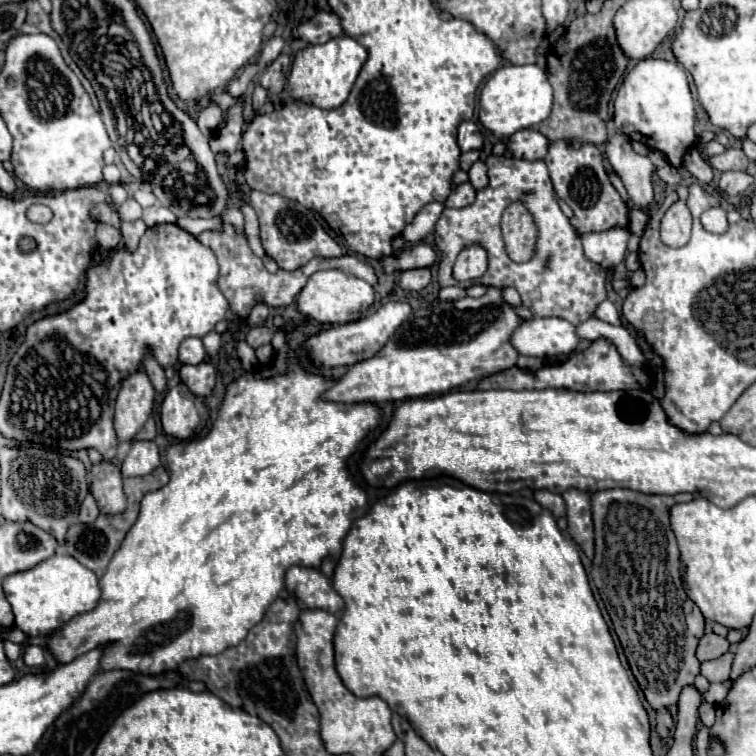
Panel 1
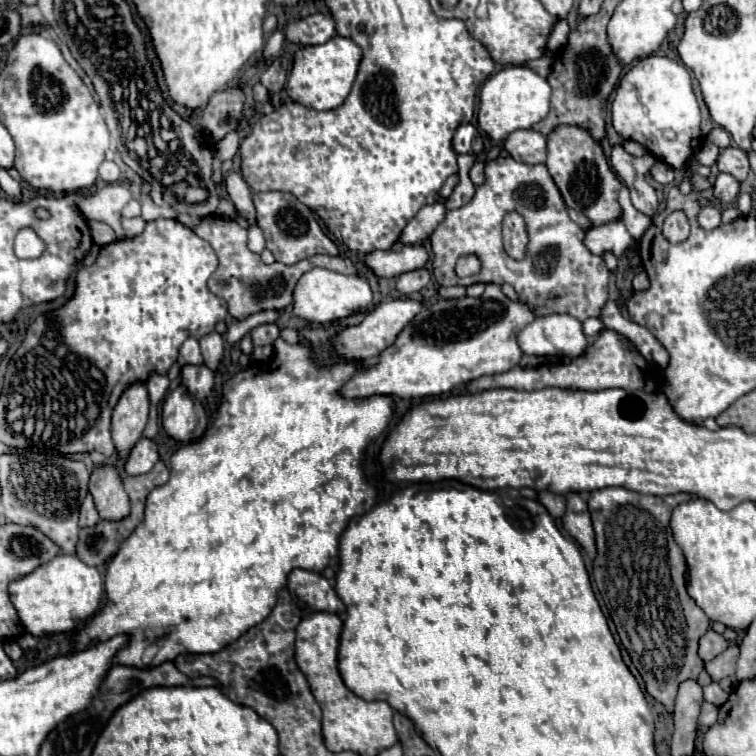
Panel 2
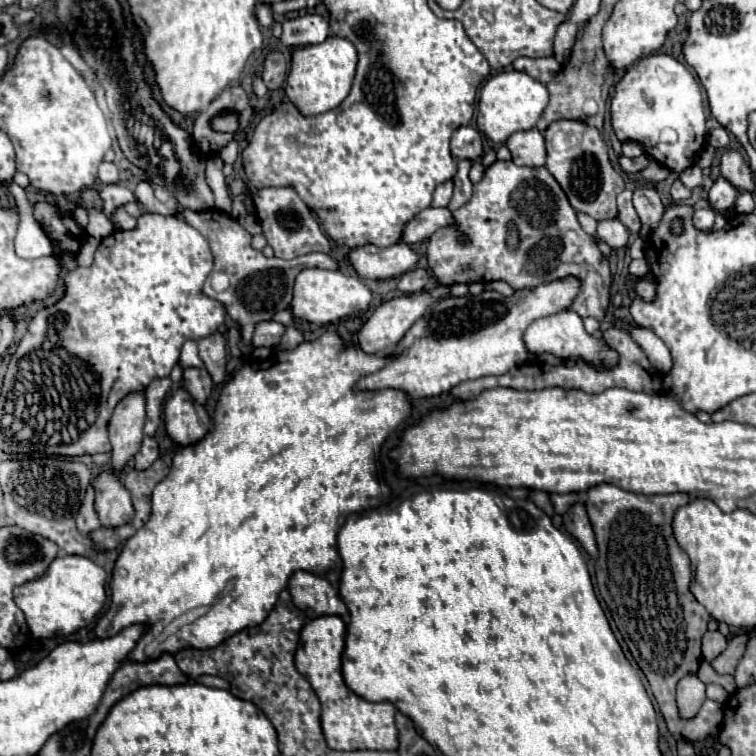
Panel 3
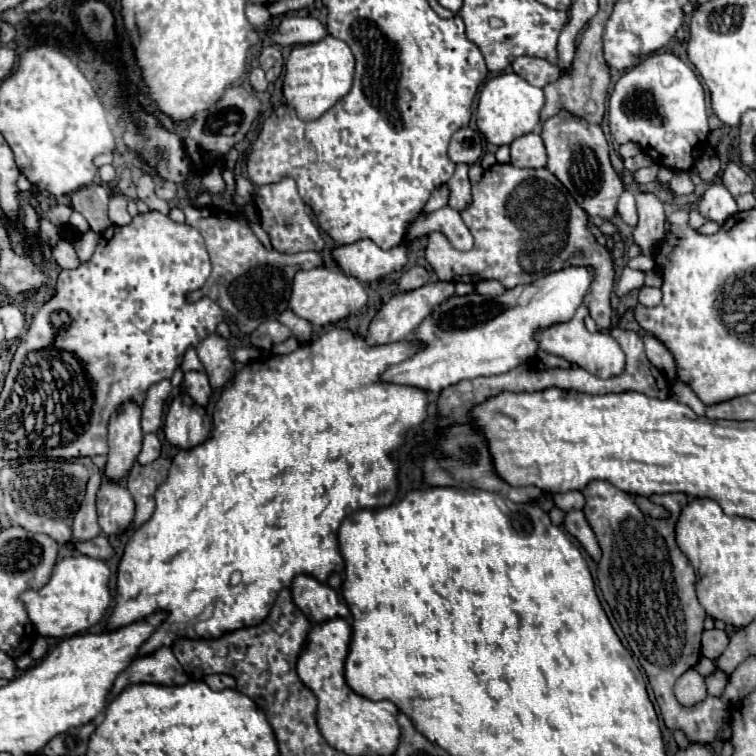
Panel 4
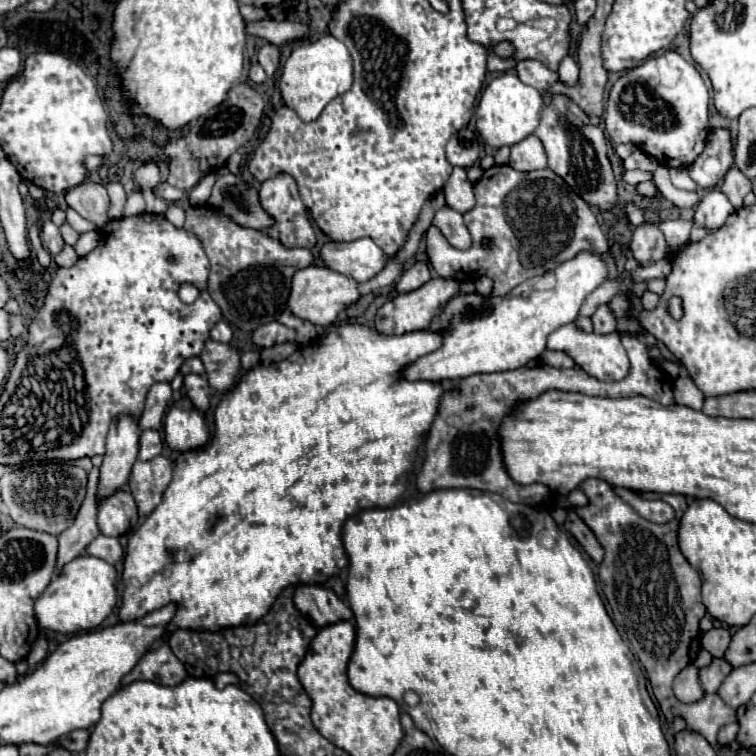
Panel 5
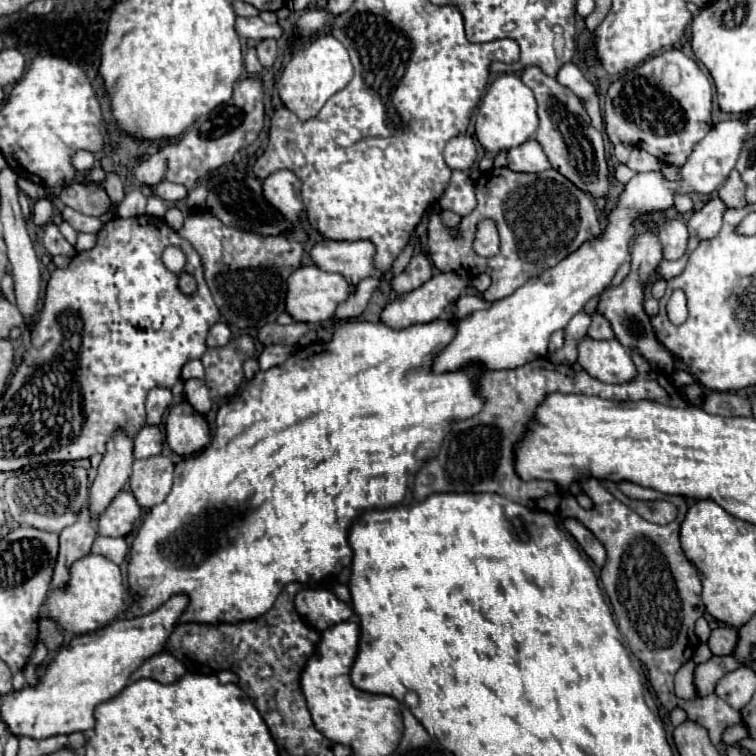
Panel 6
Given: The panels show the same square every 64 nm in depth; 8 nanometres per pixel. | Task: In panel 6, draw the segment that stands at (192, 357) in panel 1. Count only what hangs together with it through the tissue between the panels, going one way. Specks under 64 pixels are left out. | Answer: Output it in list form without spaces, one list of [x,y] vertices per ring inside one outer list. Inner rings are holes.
[[[190,360],[184,368],[182,368],[182,380],[190,380],[190,378],[204,378],[204,366],[200,360]]]

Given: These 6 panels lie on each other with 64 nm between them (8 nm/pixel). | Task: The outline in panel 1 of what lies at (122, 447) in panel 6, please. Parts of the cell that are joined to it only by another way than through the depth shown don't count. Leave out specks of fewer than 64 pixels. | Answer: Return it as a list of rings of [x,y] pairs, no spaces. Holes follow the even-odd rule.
[[[144,370],[130,374],[120,388],[114,414],[118,442],[132,442],[136,432],[146,424],[154,404],[154,388]]]

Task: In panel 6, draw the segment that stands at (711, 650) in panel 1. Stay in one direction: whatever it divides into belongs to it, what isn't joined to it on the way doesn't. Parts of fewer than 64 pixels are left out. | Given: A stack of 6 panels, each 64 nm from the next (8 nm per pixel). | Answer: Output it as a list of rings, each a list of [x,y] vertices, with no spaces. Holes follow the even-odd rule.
[[[720,626],[720,628],[712,630],[710,640],[708,640],[708,646],[710,646],[712,654],[726,656],[726,654],[732,654],[734,652],[736,642],[738,642],[738,630],[736,628],[730,628],[730,626]]]

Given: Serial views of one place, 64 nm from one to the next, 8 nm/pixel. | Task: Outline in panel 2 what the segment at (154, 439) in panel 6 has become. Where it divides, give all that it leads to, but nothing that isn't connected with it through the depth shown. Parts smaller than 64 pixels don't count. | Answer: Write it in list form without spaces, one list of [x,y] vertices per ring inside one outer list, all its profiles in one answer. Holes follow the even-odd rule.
[[[140,438],[126,460],[128,474],[144,474],[158,462],[158,446],[150,438]]]

